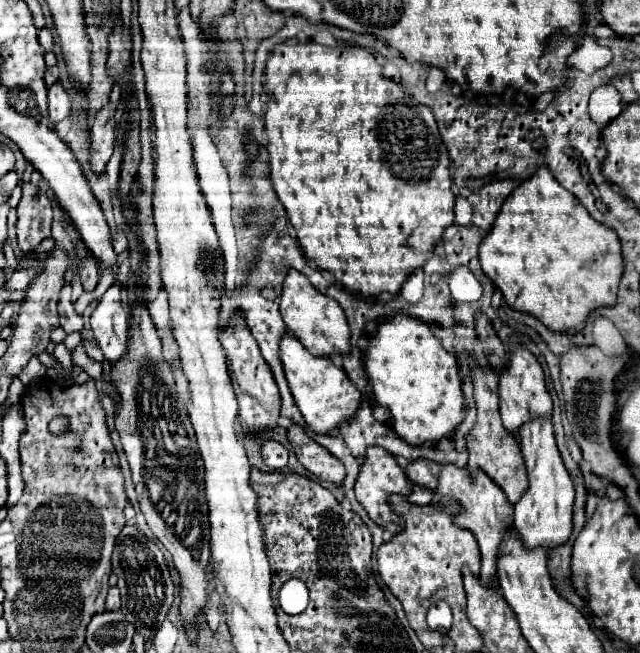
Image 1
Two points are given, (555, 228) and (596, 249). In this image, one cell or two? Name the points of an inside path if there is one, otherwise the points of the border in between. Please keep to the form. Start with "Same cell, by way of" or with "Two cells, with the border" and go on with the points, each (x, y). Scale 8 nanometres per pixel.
Same cell, by way of (576, 243)

